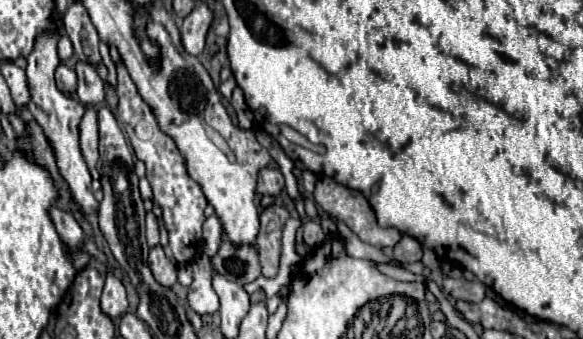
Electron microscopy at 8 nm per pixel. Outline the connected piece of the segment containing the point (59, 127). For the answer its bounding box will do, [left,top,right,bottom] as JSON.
[27,32,97,214]

